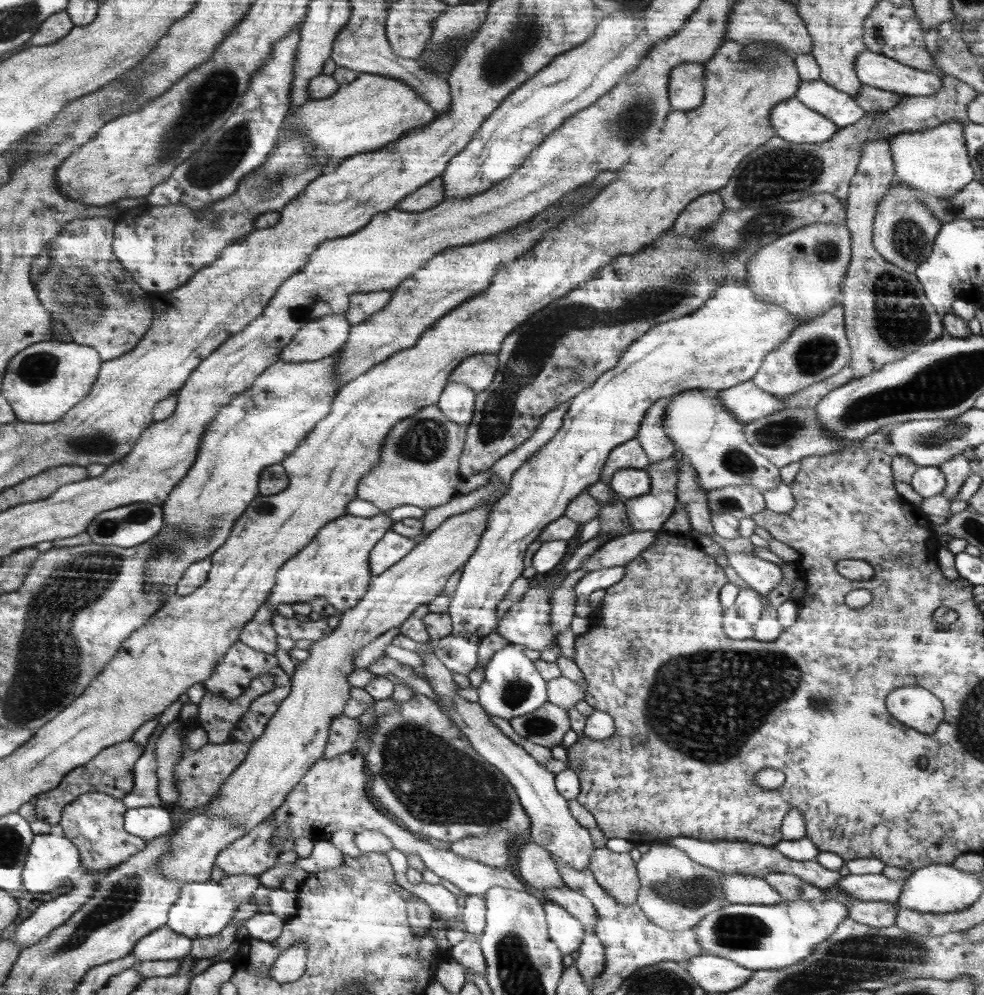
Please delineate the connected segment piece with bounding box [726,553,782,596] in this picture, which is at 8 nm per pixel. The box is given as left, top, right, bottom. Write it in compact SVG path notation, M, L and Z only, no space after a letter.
M726 554L729 566L746 582L747 586L759 594L767 596L782 582L782 572L755 554Z

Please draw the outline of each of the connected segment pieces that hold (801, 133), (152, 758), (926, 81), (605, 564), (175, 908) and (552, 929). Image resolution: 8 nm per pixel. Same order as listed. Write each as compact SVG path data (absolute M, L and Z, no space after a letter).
M793 97L784 100L771 112L775 136L792 143L827 143L839 133L831 118L816 112Z
M158 725L150 736L143 756L134 768L135 786L126 796L123 803L127 808L163 806L158 798L157 755L154 754L156 739L164 730L164 725Z
M864 51L857 60L857 72L863 85L891 91L902 96L936 95L944 82L938 71L922 71L901 64L891 57Z
M640 531L628 533L626 536L615 538L605 543L600 549L590 555L584 565L578 569L582 574L588 574L593 571L614 568L616 566L626 566L638 554L648 549L660 531Z
M217 881L189 882L186 886L182 886L179 900L172 904L171 910L168 911L166 926L191 939L218 935L229 925L238 907L227 889Z
M548 900L544 907L551 939L564 955L574 955L584 940L586 926L555 902Z

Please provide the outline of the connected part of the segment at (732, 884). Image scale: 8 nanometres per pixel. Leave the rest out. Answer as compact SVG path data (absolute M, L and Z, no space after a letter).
M719 872L722 881L722 888L725 899L732 904L780 904L783 901L783 897L776 892L775 888L772 888L768 881L756 877L756 876L746 876L745 874L726 874L724 872Z

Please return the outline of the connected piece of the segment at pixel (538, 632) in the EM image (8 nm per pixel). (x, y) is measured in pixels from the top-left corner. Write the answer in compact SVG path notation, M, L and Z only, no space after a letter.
M530 588L512 609L499 619L496 630L512 643L532 650L546 650L555 645L550 626L552 589Z

